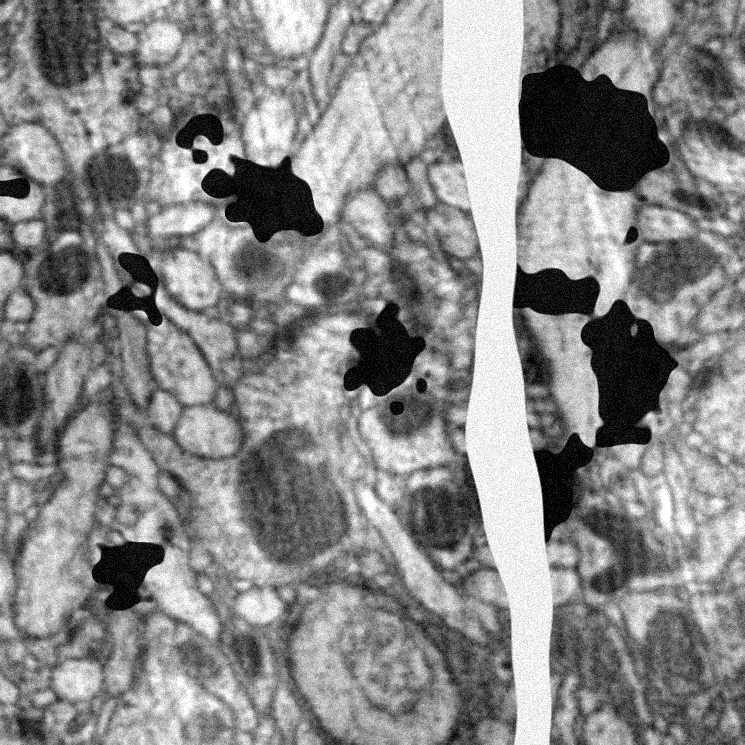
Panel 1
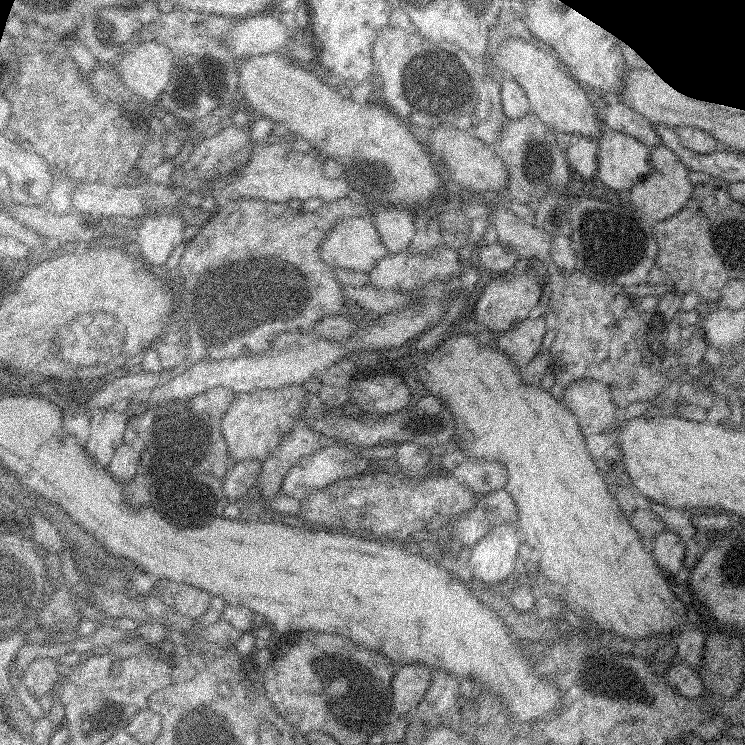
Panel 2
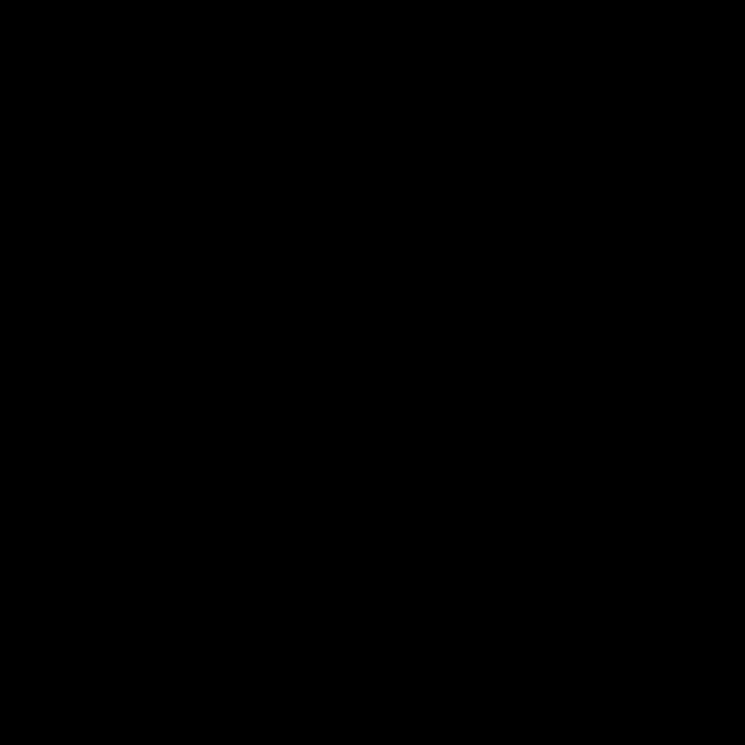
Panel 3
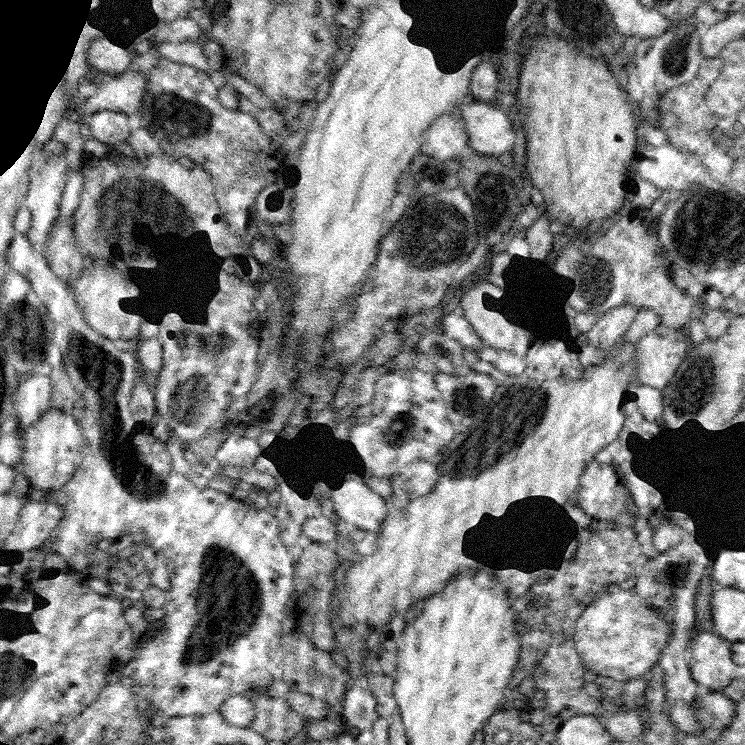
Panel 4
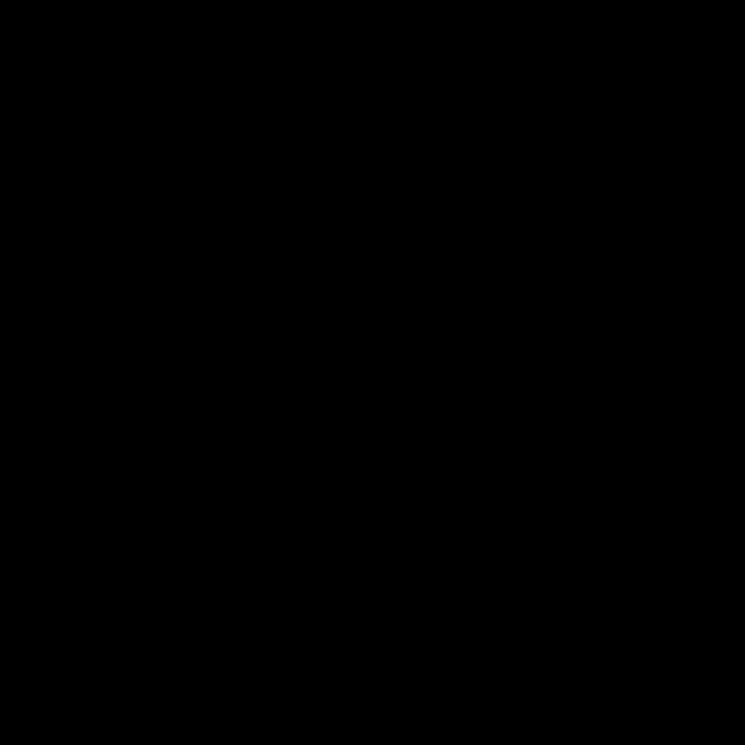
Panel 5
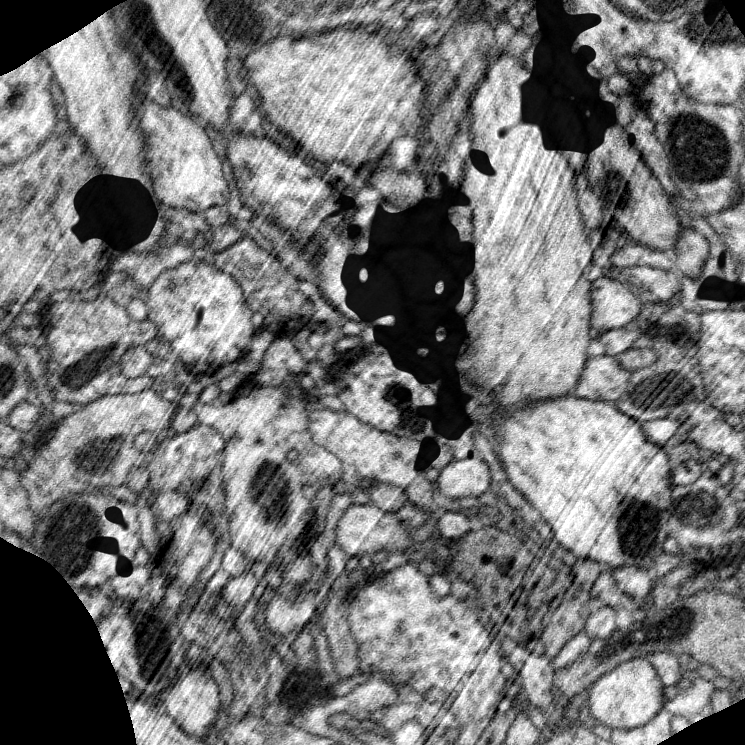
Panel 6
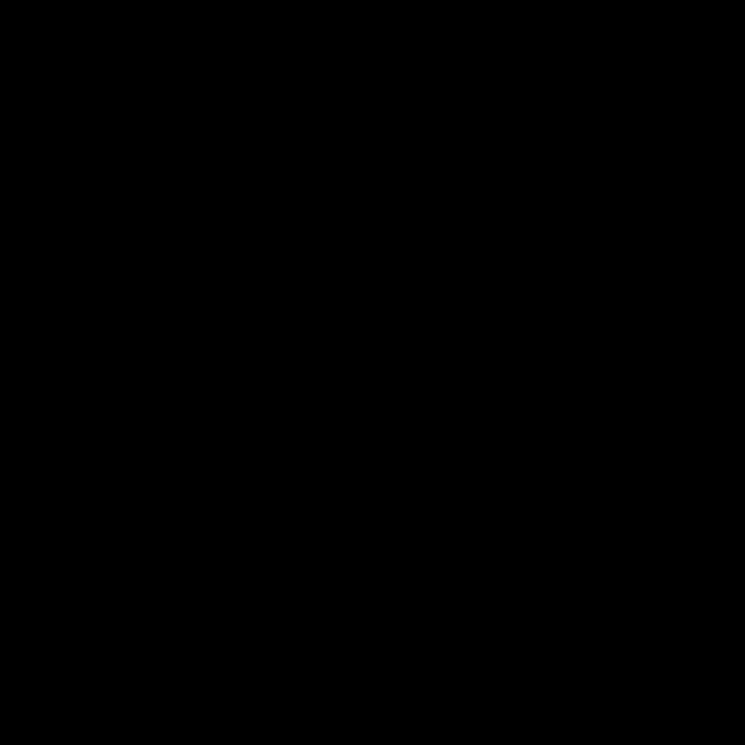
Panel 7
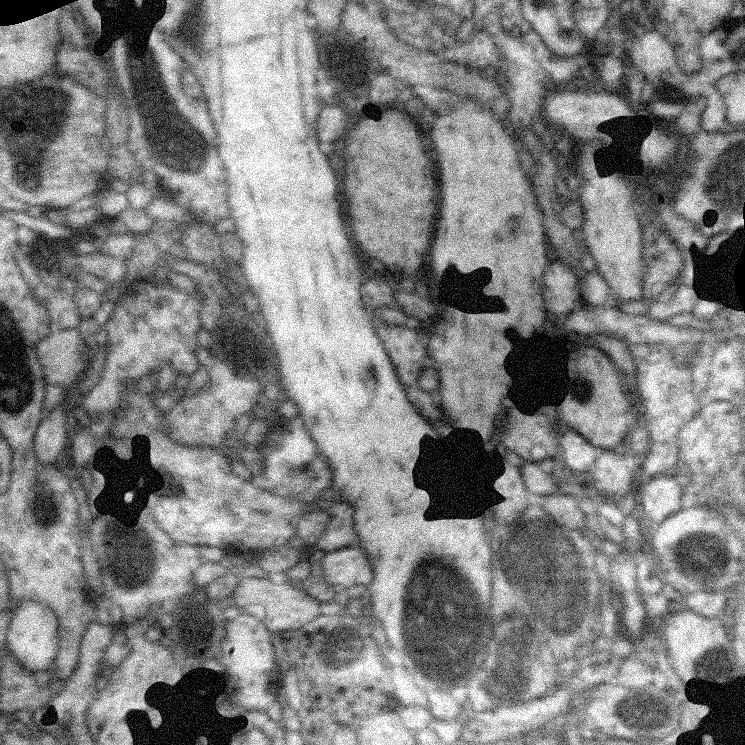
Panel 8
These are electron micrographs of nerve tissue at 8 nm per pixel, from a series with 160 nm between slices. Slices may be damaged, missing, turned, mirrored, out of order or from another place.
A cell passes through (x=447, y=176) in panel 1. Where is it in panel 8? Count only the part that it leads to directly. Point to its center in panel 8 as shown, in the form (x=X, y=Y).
(x=345, y=568)

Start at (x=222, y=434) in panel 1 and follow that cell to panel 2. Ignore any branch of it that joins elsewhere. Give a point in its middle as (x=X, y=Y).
(x=351, y=245)

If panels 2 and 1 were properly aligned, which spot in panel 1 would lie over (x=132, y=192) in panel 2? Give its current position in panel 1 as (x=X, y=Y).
(x=209, y=654)

